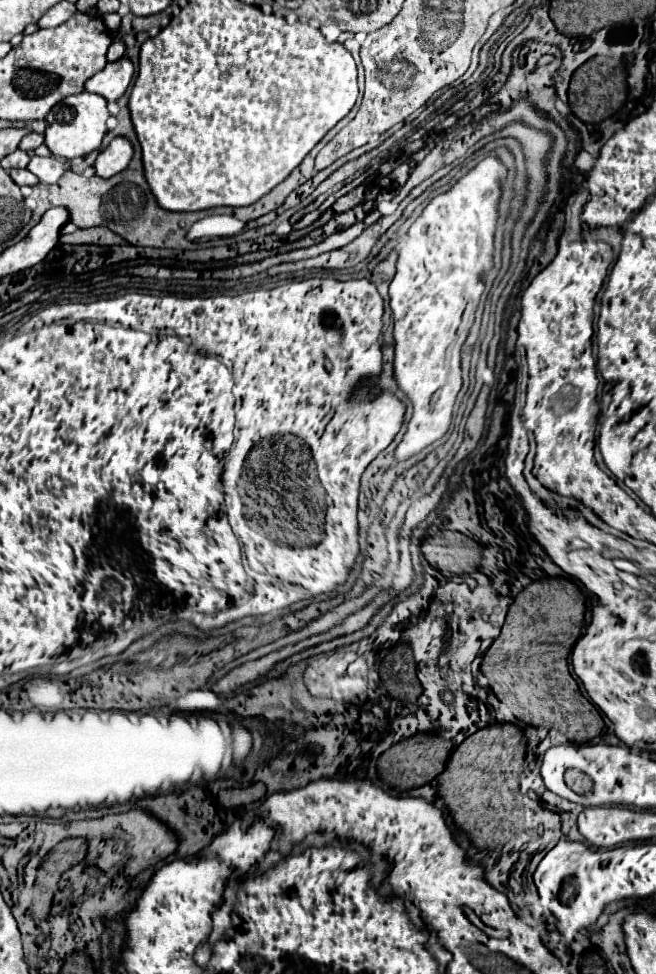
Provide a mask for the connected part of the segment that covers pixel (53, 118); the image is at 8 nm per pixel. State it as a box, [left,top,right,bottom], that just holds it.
[44,93,108,159]

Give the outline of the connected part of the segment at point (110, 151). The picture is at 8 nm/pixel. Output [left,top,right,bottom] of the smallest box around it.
[94,137,132,179]

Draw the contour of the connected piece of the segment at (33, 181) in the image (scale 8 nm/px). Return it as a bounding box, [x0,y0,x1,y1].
[8,169,38,187]

